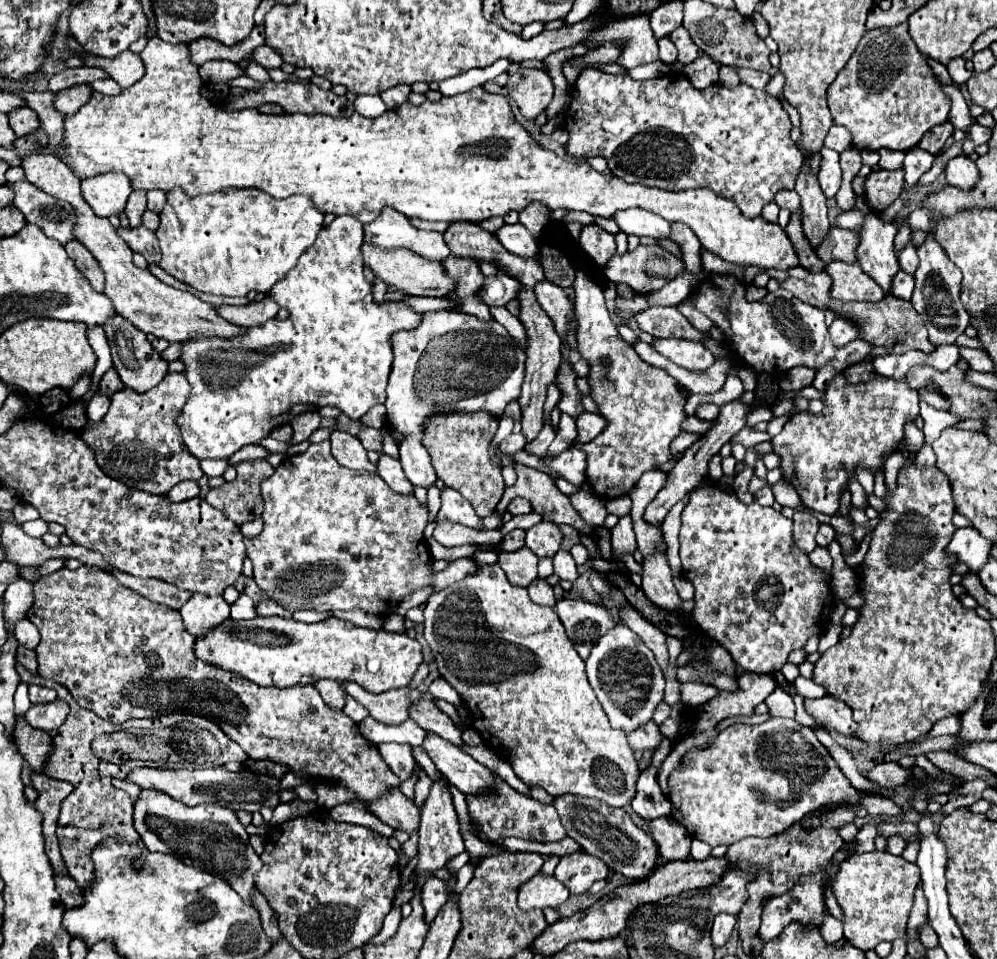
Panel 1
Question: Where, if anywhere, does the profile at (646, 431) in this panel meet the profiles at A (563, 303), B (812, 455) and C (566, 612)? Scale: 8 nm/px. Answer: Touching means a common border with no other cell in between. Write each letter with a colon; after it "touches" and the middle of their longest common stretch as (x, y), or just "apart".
A: touches (577, 323)
B: apart
C: apart

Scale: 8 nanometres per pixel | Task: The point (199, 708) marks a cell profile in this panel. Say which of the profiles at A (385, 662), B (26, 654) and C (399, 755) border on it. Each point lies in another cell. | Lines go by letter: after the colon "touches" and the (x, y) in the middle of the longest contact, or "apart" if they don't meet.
A: touches (242, 675)
B: touches (37, 662)
C: touches (387, 766)

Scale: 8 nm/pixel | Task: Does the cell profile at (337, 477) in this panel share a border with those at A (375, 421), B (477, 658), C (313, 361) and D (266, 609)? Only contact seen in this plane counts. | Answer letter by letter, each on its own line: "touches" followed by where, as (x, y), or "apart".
A: apart
B: touches (458, 580)
C: apart
D: touches (277, 604)

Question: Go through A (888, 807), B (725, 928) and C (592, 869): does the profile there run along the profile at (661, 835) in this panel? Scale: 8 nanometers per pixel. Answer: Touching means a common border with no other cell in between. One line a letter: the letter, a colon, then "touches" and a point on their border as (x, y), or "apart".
A: touches (681, 825)
B: apart
C: apart

